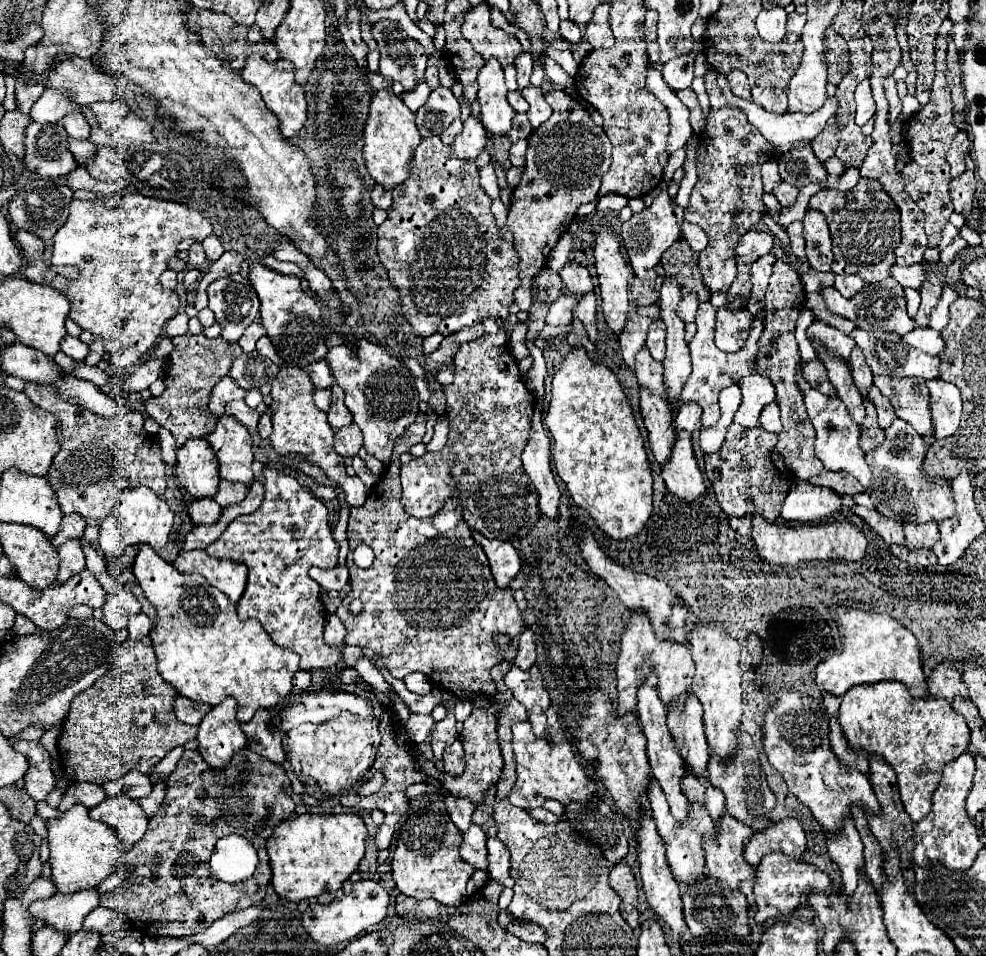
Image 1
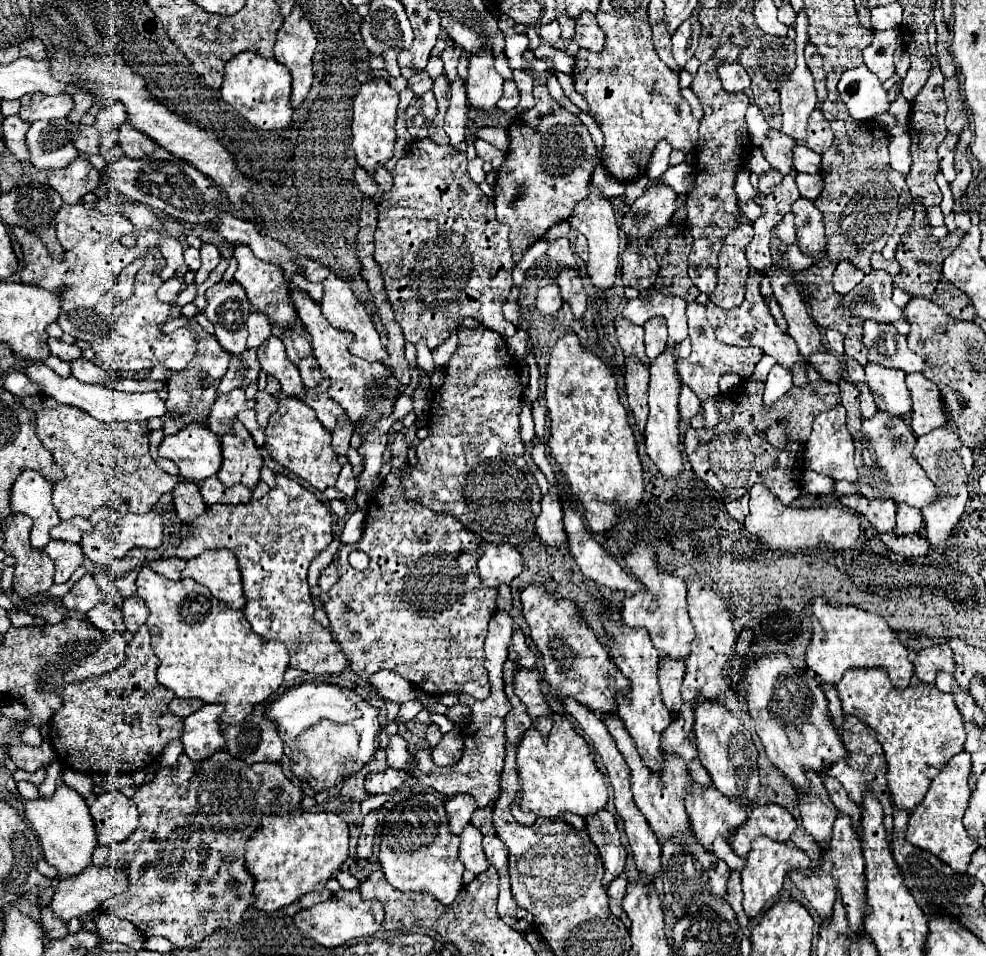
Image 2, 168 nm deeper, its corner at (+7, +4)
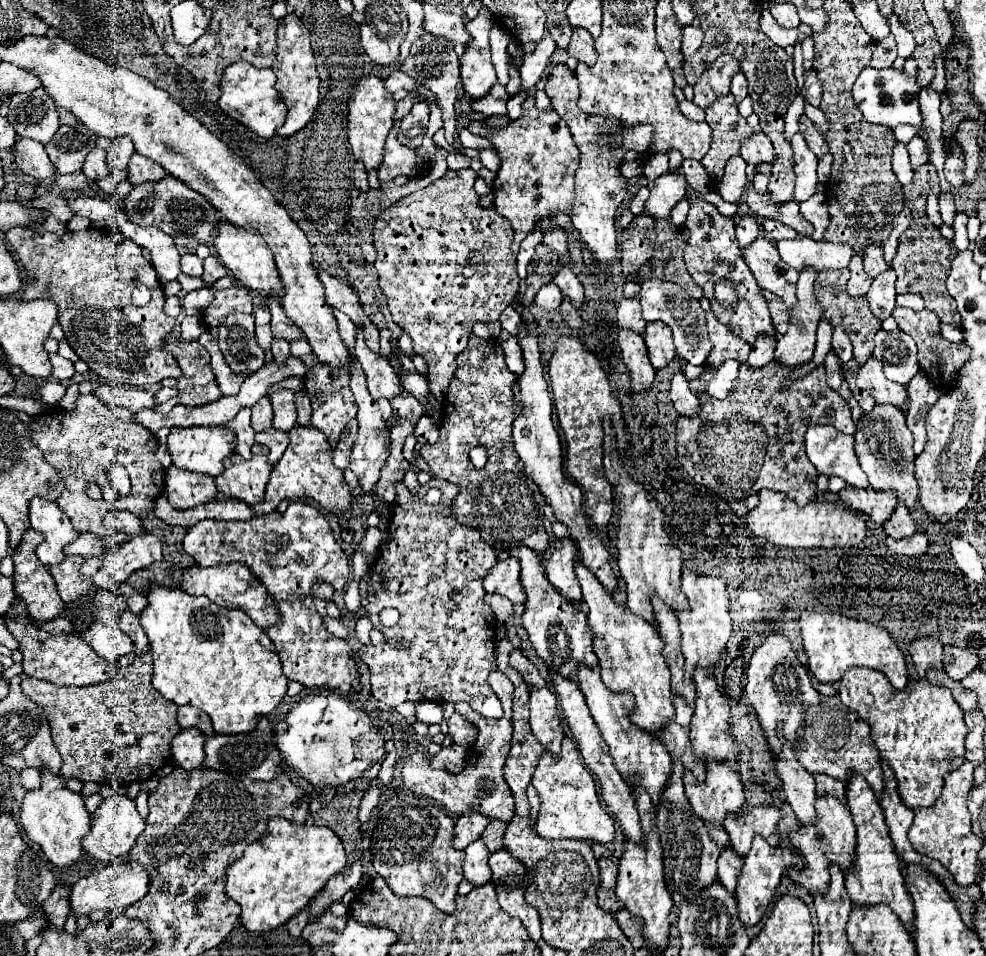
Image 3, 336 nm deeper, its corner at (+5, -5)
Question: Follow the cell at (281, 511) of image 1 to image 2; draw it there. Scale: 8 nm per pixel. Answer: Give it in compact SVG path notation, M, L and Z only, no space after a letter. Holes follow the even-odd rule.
M276 473L276 487L270 489L258 501L250 501L246 505L214 504L208 506L204 515L192 521L192 531L180 543L176 555L180 559L192 559L206 549L224 547L224 549L234 551L234 555L238 557L244 597L246 597L246 605L242 613L252 625L252 631L264 639L284 643L292 657L290 667L294 669L302 669L308 673L336 673L336 671L344 671L346 657L340 651L338 643L334 641L332 631L314 621L314 605L312 605L312 597L310 597L308 581L306 581L312 559L320 555L330 543L332 543L332 515L328 507L312 491L308 491L294 479L288 479L286 475Z

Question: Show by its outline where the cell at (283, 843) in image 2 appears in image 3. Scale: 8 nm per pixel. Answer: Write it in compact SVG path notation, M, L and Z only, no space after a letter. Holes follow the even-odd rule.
M270 818L266 832L252 844L246 846L242 858L232 862L226 870L226 894L234 898L240 908L240 922L250 932L268 932L286 924L316 896L328 882L330 876L346 868L346 852L340 838L324 826L306 826L288 822L284 818Z

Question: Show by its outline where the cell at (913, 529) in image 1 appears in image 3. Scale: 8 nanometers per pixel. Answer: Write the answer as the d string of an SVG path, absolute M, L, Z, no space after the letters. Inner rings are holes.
M898 500L896 508L894 508L894 514L890 516L890 520L886 520L884 524L884 532L892 538L908 538L916 532L916 524L906 508L906 504L902 504L902 500Z

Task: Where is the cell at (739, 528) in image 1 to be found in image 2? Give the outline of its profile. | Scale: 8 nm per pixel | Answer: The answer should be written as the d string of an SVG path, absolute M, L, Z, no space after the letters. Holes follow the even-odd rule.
M744 495L741 499L732 501L724 505L726 507L726 513L730 519L738 521L738 523L744 523L746 515L749 513L749 495Z

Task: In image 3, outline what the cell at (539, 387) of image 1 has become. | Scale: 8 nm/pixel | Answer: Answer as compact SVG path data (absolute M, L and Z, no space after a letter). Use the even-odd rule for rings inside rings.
M448 170L434 184L400 198L396 204L386 208L374 224L374 246L378 250L376 270L378 282L386 296L386 304L392 312L394 322L410 334L414 352L420 354L428 364L428 384L436 400L444 400L450 380L456 372L456 356L464 352L472 326L476 322L498 320L502 310L512 304L518 292L516 256L510 250L512 228L510 222L492 208L478 204L474 190L476 172Z

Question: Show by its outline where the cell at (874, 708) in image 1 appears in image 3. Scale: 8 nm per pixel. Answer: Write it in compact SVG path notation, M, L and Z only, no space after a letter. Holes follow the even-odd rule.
M850 668L838 682L838 696L842 704L870 724L880 758L896 772L902 802L910 808L932 806L942 792L944 774L964 762L964 712L952 698L950 688L918 680L904 690L896 690L878 670Z

